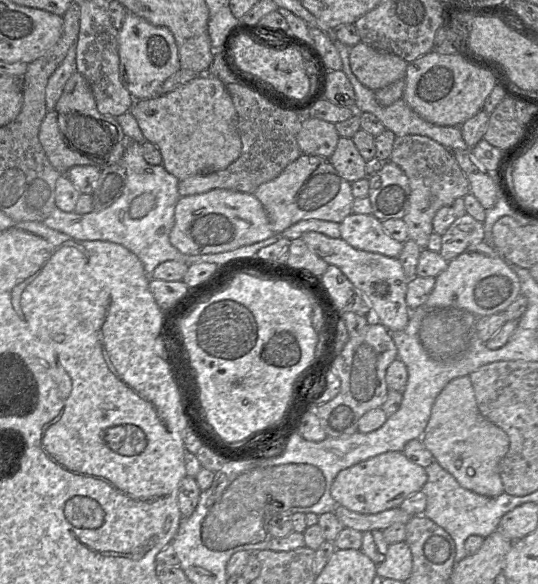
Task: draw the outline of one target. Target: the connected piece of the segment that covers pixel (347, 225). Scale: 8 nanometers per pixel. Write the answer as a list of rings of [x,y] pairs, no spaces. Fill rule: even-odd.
[[[351,213],[340,223],[341,238],[357,250],[398,258],[403,243],[392,239],[372,214]]]

